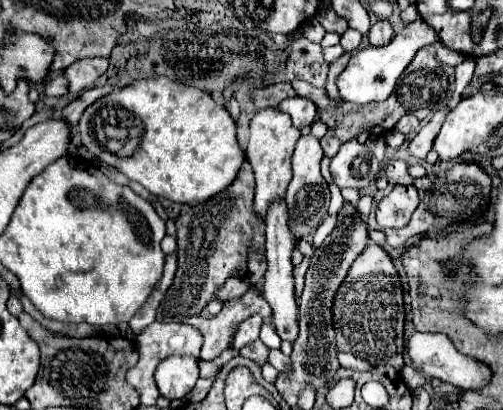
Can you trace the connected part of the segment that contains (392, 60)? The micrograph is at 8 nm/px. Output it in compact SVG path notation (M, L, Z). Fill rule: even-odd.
M422 19L408 23L406 27L402 27L388 45L380 45L380 47L364 47L358 49L346 69L340 73L338 77L338 89L340 89L340 99L356 103L356 105L368 105L368 103L380 103L386 101L388 95L394 91L398 77L402 75L402 71L410 65L410 61L414 59L416 51L420 51L426 45L432 45L438 41L436 31Z

